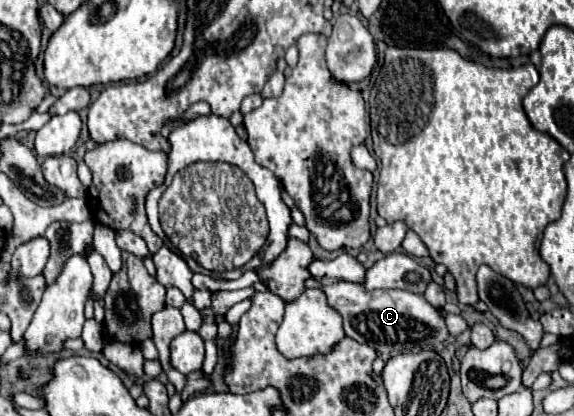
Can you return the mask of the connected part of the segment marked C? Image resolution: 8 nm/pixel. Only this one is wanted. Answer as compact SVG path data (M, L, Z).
M307 280L307 288L321 288L329 304L343 318L345 336L357 340L359 344L369 344L379 354L405 354L405 352L421 352L427 348L435 348L449 338L449 330L443 318L443 310L429 304L423 294L405 292L405 290L375 290L367 294L361 284L355 282L339 282L331 286L321 286L319 280Z

